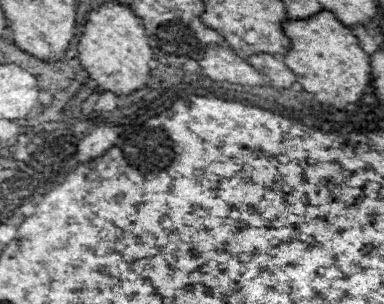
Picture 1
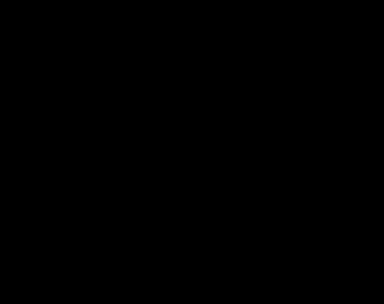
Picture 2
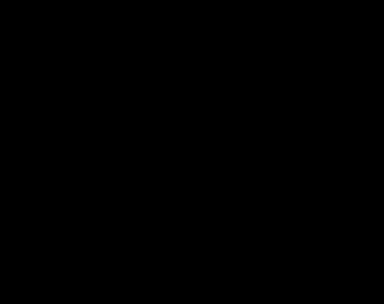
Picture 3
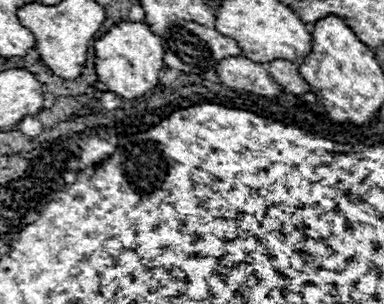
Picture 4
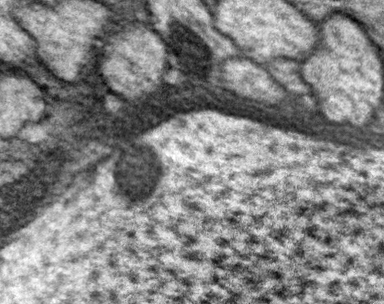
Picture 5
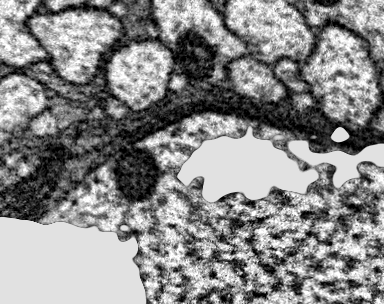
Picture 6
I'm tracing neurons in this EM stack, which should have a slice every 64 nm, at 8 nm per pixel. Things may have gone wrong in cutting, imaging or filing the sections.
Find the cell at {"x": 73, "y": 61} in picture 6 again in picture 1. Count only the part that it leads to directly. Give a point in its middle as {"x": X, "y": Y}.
{"x": 44, "y": 26}

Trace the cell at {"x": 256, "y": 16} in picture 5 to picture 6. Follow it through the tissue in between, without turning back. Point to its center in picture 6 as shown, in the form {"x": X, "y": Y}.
{"x": 262, "y": 17}

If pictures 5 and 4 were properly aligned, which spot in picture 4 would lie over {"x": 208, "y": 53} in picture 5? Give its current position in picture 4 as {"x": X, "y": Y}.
{"x": 211, "y": 54}

